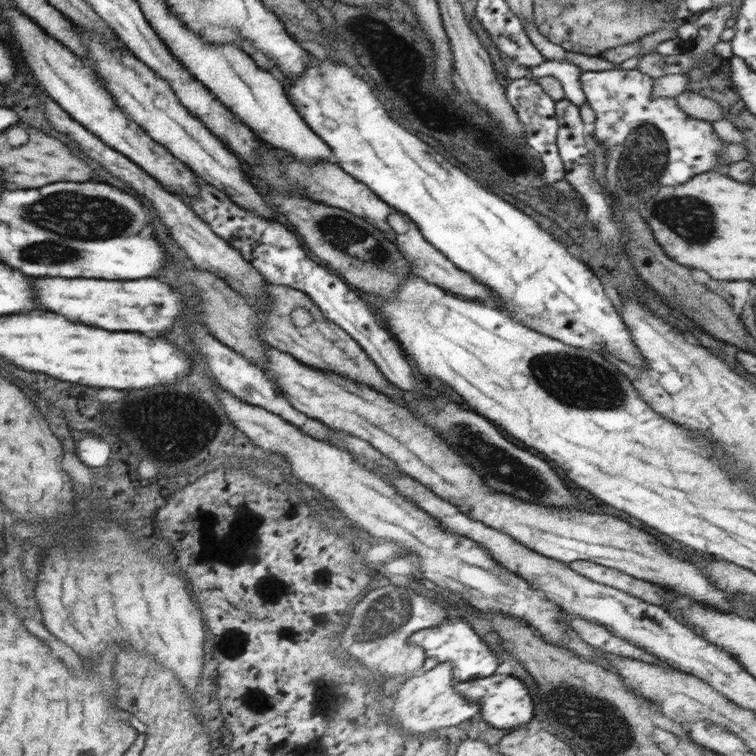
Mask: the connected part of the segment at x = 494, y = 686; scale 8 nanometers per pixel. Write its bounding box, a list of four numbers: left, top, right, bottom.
[453,673,534,730]

